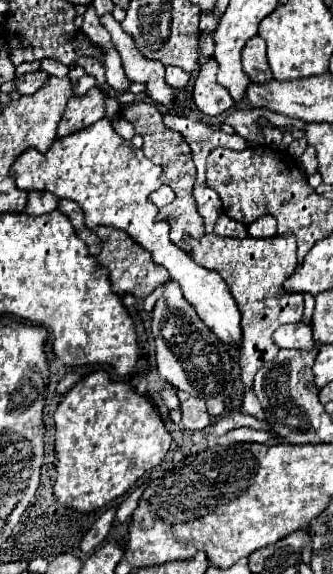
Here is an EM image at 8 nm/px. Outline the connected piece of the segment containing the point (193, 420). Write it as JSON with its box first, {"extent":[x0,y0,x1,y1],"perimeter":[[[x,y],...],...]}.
{"extent":[181,397,211,431],"perimeter":[[[189,397],[187,401],[181,403],[181,413],[183,413],[181,423],[189,431],[203,431],[205,427],[211,425],[211,415],[207,413],[203,399]]]}

